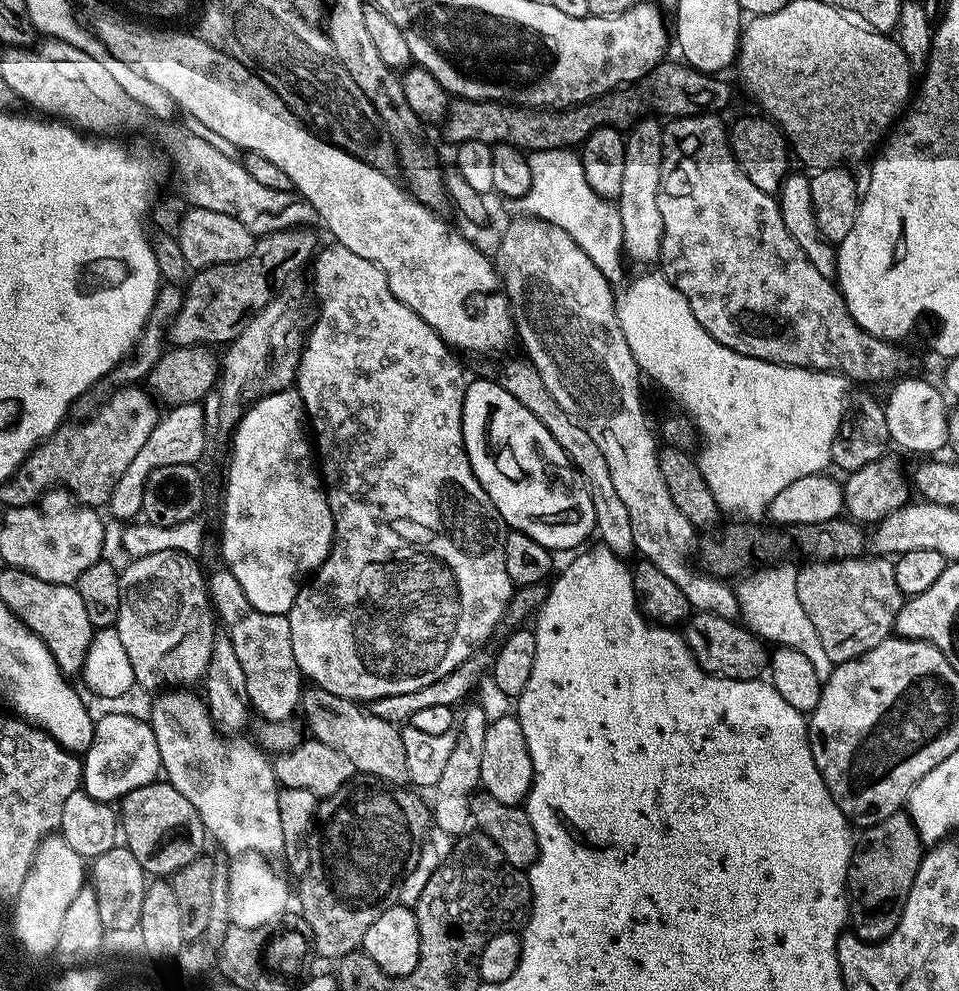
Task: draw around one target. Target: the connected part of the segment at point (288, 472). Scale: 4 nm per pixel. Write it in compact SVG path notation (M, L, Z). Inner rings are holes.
M295 387L271 392L249 404L230 440L232 453L228 456L228 473L224 476L224 513L220 516L223 567L238 578L238 586L242 586L242 594L250 598L254 610L287 616L302 585L324 565L336 539L328 494L306 427L304 403Z

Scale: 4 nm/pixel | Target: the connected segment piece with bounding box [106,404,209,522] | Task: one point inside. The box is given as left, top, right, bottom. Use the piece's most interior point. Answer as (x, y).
(178, 438)

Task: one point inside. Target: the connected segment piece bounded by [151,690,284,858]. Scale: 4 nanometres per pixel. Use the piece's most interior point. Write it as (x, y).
(233, 786)

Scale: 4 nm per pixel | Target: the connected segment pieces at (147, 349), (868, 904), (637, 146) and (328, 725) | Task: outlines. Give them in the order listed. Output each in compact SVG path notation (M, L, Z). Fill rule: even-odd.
M168 282L161 287L160 292L156 296L154 306L150 310L148 325L145 326L144 334L139 342L136 343L134 351L122 363L114 366L114 370L110 370L110 374L106 374L93 388L86 390L86 394L82 394L72 403L70 416L73 421L79 422L91 418L108 401L109 395L113 390L131 388L147 381L150 370L154 370L154 366L158 366L158 358L162 358L162 354L166 351L168 327L174 322L178 310L184 305L184 294L185 289L179 284Z
M904 810L859 833L848 867L846 895L851 931L865 944L880 943L898 926L925 851L916 823Z
M655 117L637 119L632 131L625 135L623 179L616 199L619 217L622 221L623 253L636 262L648 266L660 257L662 238L662 214L658 213L658 182L661 181L662 142L661 123Z
M308 686L302 692L302 713L308 719L308 728L313 737L326 746L334 746L334 750L342 750L350 762L354 762L357 773L368 778L375 778L380 782L387 782L393 786L400 786L408 780L408 767L406 766L406 746L402 746L402 731L397 725L386 722L386 718L378 718L363 703L347 700L338 694L330 694L330 690L317 686Z

